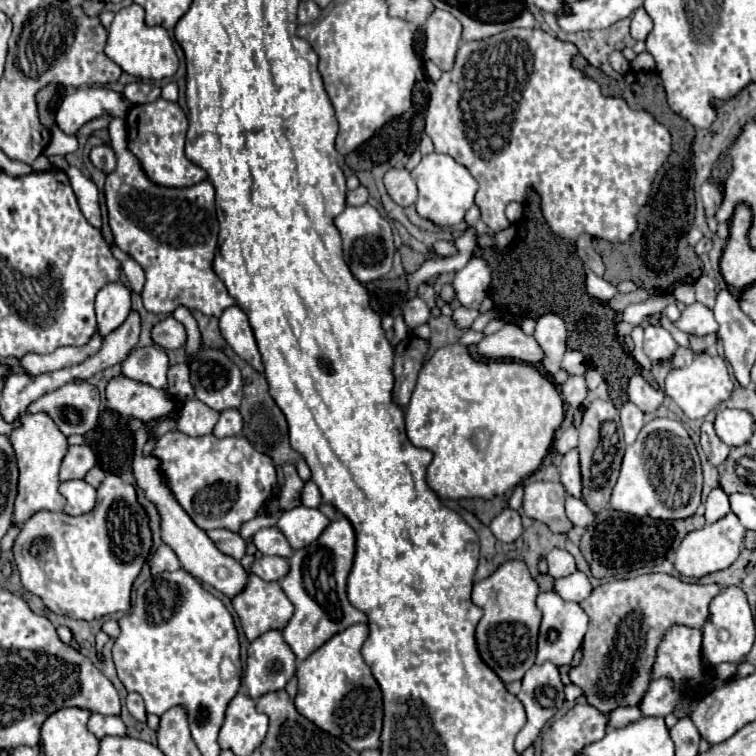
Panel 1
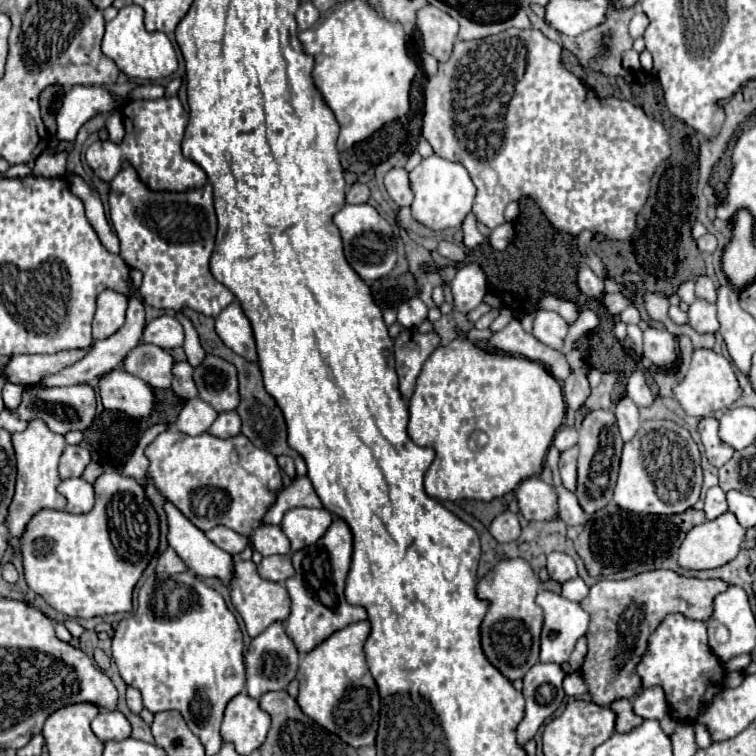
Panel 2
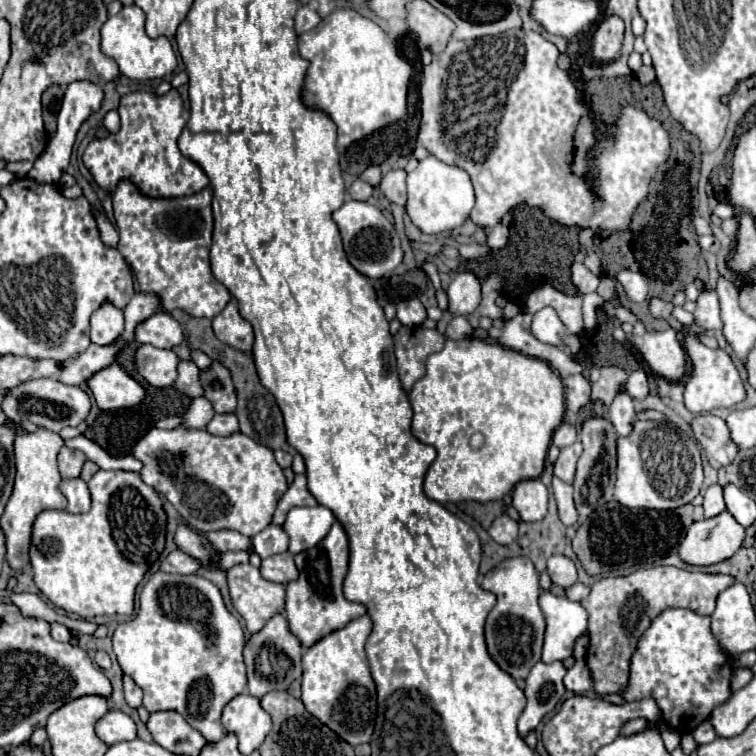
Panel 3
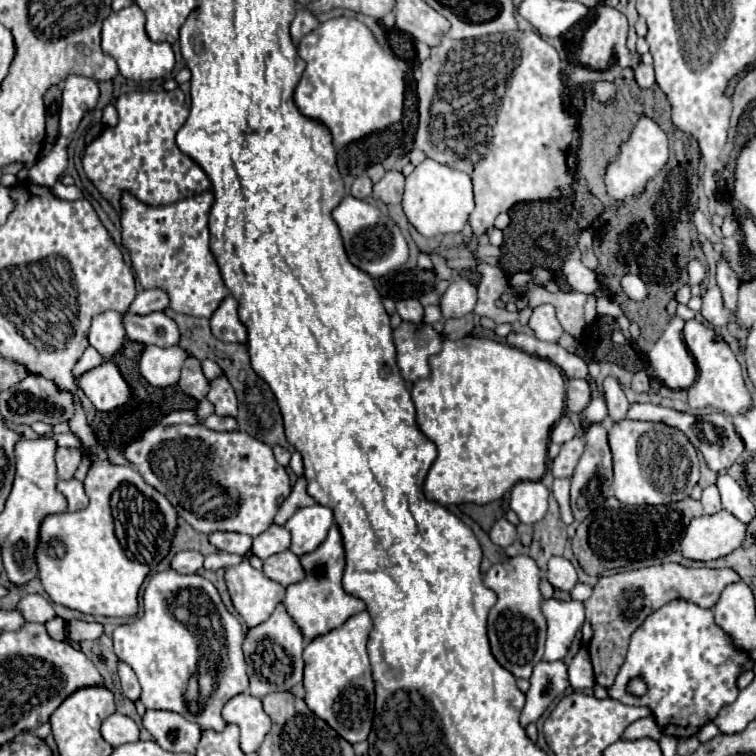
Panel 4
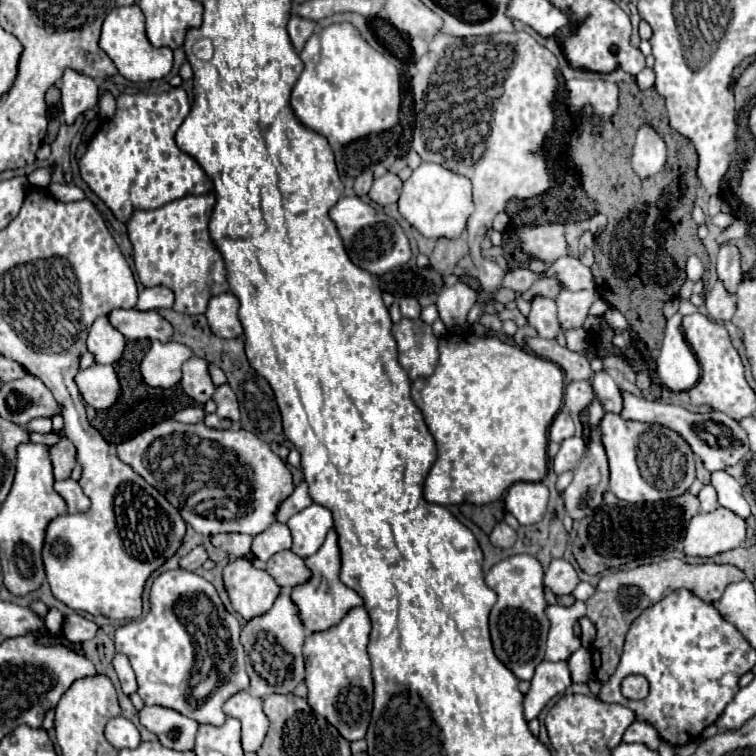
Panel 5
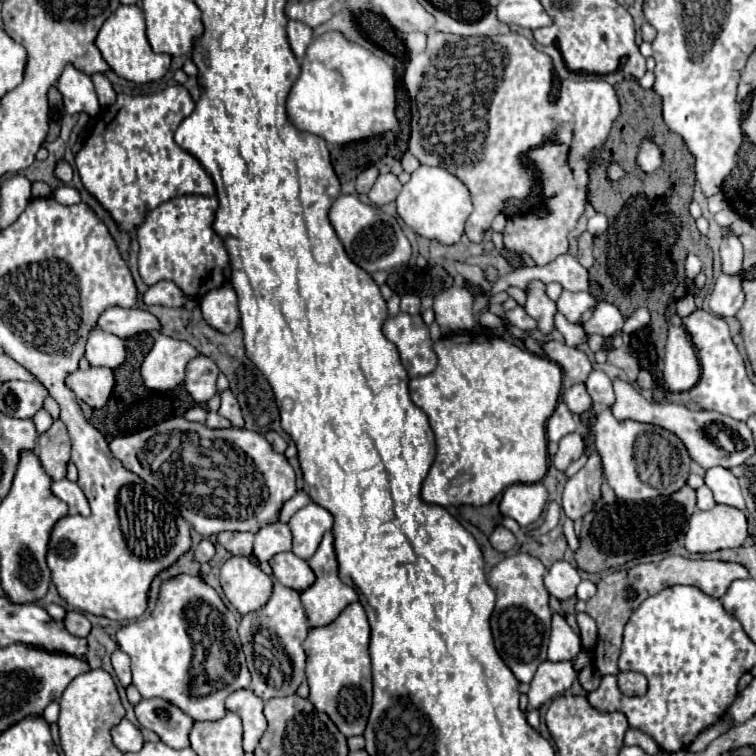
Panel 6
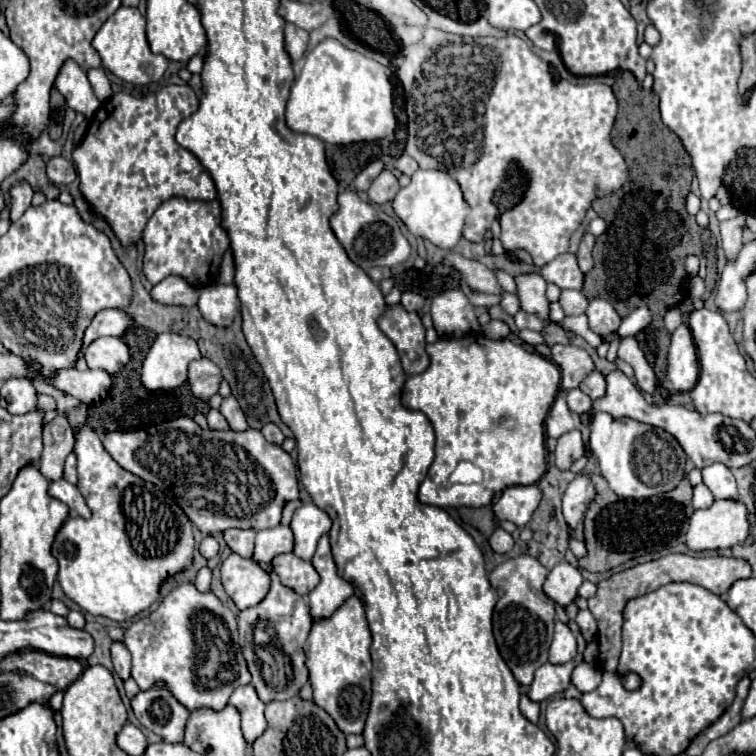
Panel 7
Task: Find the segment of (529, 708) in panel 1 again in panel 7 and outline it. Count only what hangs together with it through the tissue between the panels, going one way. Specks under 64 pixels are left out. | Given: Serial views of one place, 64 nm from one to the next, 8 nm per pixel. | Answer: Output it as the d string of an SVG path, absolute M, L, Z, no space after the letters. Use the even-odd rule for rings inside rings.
M582 634L577 636L577 654L573 661L568 664L560 664L560 666L554 666L550 662L546 662L544 666L540 666L534 674L534 682L530 686L530 700L534 702L542 702L546 698L552 698L556 694L562 694L568 686L570 686L570 676L572 676L572 670L574 666L577 666L583 661L583 653L586 649L587 642Z

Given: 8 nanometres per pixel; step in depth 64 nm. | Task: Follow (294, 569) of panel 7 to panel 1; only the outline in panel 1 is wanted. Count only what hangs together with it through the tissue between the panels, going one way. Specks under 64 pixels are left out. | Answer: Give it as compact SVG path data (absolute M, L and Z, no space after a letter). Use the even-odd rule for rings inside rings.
M262 556L252 564L252 572L262 580L282 580L288 574L288 560L280 556Z

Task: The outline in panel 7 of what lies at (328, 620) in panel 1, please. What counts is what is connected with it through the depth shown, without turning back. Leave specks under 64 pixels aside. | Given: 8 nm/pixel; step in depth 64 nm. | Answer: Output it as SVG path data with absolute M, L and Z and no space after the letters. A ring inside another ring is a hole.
M322 536L312 558L316 572L320 574L320 584L310 592L310 614L312 618L328 618L346 598L354 594L354 586L338 576L336 564L330 554L328 536Z

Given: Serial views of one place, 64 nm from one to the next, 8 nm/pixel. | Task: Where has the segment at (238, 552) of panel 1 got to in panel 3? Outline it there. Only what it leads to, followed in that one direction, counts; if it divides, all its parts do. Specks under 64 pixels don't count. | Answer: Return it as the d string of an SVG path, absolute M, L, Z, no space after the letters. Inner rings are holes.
M216 530L216 532L208 532L206 538L210 540L210 544L218 550L250 550L252 540L240 532L234 530Z

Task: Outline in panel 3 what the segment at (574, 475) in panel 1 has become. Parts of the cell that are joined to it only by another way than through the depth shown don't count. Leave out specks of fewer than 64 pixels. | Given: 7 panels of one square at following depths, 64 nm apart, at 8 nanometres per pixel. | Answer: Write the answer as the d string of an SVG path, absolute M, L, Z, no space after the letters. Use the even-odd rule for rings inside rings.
M574 442L572 446L562 448L560 456L558 456L556 464L554 464L554 476L558 476L560 480L572 484L572 480L574 480L574 468L576 468L576 462L578 462L580 454L582 454L580 442Z

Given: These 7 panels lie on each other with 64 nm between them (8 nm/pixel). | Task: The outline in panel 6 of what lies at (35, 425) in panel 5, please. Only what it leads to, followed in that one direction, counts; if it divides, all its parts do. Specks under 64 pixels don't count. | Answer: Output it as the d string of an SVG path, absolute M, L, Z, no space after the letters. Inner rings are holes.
M40 410L40 412L34 416L34 424L36 424L36 430L42 434L42 432L46 432L46 430L50 428L52 416L50 416L46 410Z

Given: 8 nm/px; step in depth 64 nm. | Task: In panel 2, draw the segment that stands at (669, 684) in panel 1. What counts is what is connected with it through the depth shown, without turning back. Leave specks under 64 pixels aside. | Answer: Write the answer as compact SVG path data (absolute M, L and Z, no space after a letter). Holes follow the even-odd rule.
M660 686L648 688L646 692L638 694L638 698L632 700L632 710L634 714L642 718L652 718L652 720L662 720L668 714L668 704L664 700L664 690Z

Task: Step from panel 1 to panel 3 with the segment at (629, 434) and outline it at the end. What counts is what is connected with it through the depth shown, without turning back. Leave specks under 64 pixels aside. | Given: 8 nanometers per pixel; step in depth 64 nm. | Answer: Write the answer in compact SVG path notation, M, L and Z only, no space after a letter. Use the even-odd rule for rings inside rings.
M620 390L612 404L610 404L610 412L608 412L610 422L614 424L614 428L618 430L618 434L626 436L632 430L632 420L634 420L634 406L632 406L632 398Z

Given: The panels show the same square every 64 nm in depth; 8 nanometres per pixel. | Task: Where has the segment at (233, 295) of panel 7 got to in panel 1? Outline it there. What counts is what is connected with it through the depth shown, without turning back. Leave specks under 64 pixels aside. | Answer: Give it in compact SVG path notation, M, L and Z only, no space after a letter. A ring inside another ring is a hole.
M230 306L228 310L224 310L224 314L220 316L220 332L240 358L244 358L258 372L264 372L248 316L240 310L240 306Z

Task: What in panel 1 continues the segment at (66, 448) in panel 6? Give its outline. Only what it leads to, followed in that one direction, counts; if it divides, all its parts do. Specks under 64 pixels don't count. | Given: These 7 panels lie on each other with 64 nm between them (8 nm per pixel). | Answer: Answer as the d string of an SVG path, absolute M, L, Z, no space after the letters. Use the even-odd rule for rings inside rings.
M70 446L62 466L60 466L60 480L84 478L86 472L96 464L96 456L88 446Z

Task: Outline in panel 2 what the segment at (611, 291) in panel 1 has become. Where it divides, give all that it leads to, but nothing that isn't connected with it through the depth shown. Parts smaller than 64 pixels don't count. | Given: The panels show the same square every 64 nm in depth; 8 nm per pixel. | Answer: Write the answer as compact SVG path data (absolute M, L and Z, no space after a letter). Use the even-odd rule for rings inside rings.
M586 264L578 266L578 288L584 296L592 298L592 296L600 296L602 294L602 278L598 278Z

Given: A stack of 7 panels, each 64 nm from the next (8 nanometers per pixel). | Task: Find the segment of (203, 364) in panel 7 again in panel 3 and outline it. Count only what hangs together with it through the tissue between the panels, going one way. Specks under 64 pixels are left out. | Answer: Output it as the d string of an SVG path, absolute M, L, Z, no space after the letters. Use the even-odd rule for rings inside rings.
M192 360L180 362L176 388L190 398L198 398L204 394L204 388L200 386L200 368Z

